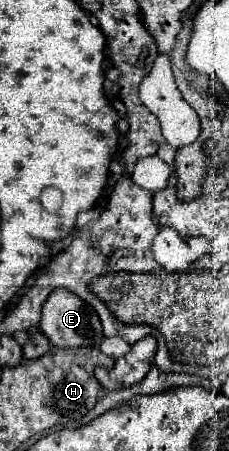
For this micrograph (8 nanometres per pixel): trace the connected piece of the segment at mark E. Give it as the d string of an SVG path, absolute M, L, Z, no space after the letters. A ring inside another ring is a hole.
M65 287L53 289L53 293L47 297L47 301L43 305L39 329L57 347L81 347L81 345L99 347L99 343L103 339L101 321L97 317L95 309L89 303L85 303L81 297L77 297L75 293L67 291Z

